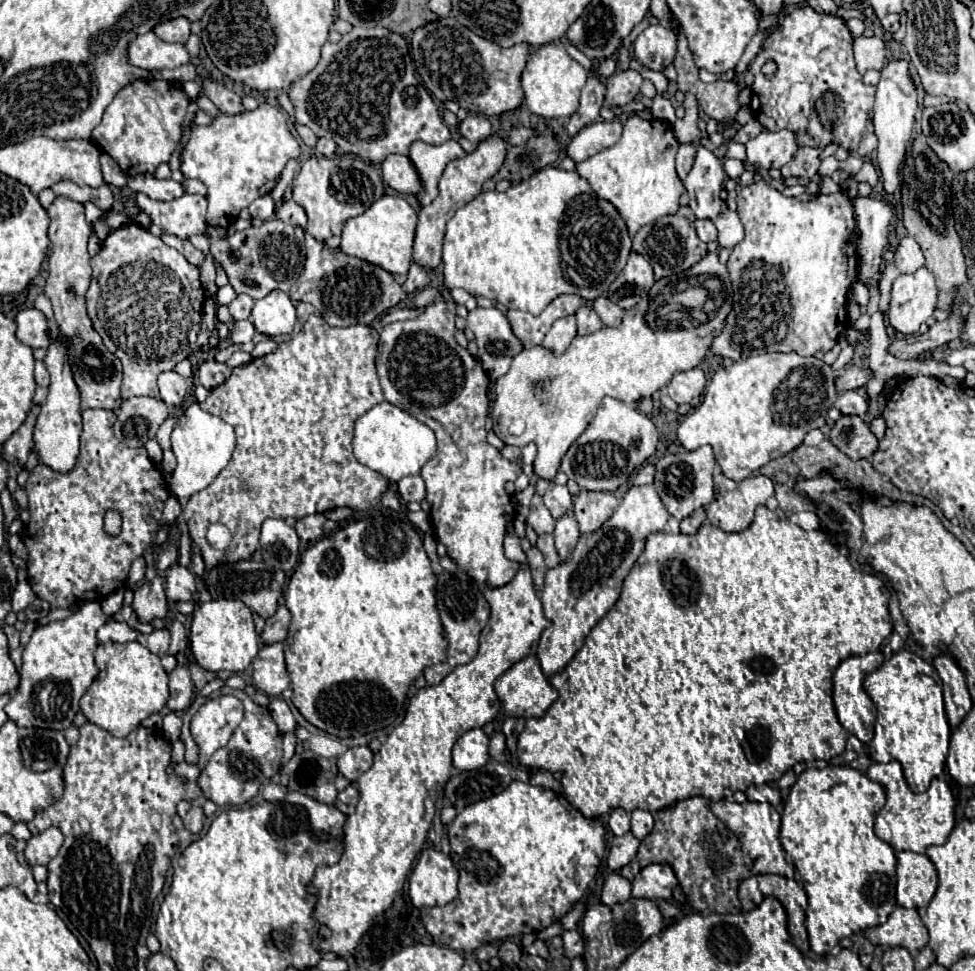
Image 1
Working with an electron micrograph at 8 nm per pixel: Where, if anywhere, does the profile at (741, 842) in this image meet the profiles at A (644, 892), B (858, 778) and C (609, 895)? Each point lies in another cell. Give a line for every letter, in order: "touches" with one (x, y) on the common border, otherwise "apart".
A: touches (659, 864)
B: touches (789, 859)
C: touches (625, 876)

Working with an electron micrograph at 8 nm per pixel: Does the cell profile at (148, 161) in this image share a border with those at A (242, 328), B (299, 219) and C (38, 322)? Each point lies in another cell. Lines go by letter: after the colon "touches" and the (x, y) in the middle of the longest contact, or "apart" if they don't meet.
A: apart
B: apart
C: apart

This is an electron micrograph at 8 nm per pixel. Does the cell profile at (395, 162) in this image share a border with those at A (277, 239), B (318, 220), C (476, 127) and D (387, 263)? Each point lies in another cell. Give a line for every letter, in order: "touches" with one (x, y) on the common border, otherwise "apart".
A: apart
B: touches (382, 177)
C: apart
D: touches (397, 193)

